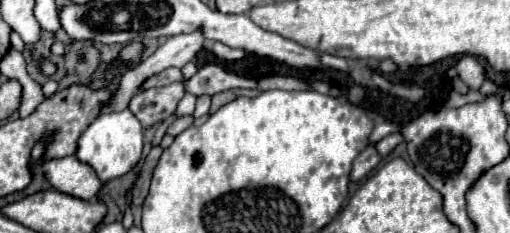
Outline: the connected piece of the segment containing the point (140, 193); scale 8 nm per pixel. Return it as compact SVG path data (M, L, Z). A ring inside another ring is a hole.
M152 147L148 157L144 159L144 167L142 167L140 175L138 175L138 181L132 187L132 203L134 205L142 205L144 203L144 199L148 195L150 179L152 179L152 173L154 173L154 167L156 167L160 155L162 155L162 147Z

